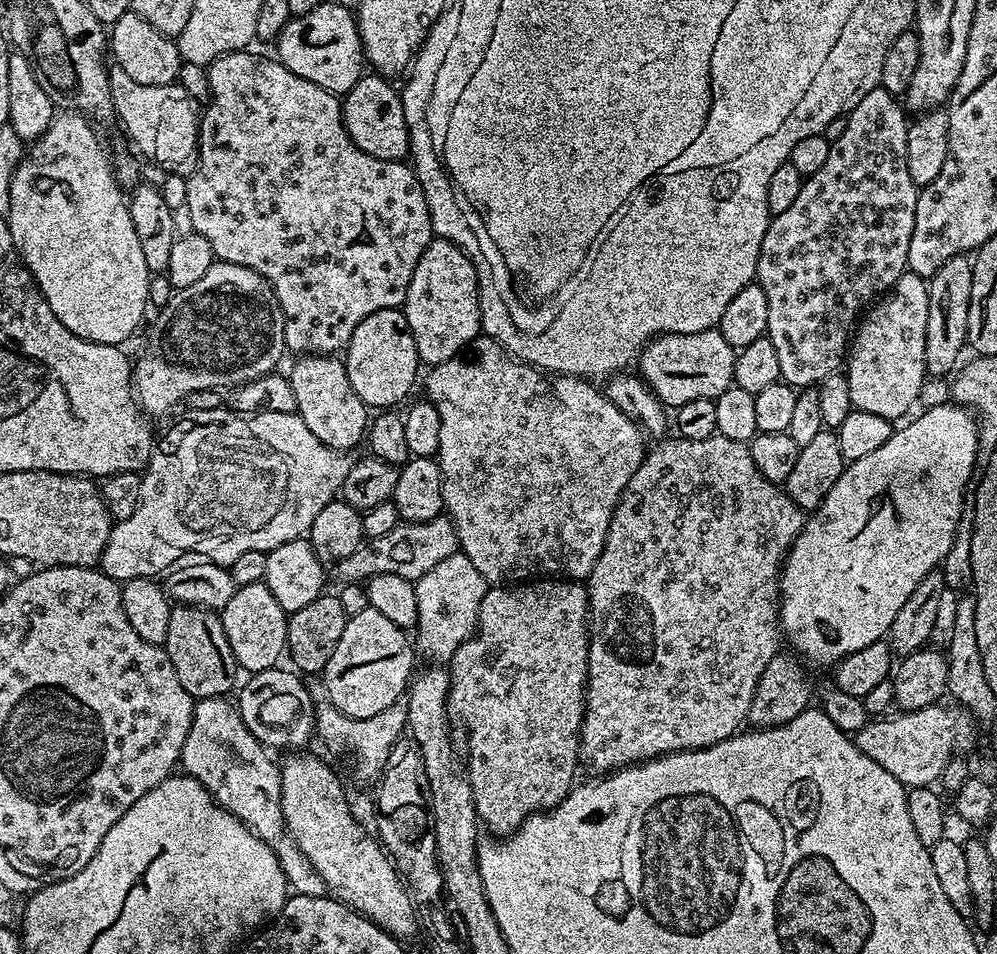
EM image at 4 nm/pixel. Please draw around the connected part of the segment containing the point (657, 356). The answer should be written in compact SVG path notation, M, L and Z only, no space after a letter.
M719 327L708 328L698 334L666 334L656 336L645 344L644 349L640 351L638 372L657 399L669 409L675 410L686 402L694 402L694 398L715 400L726 389L733 387L737 355L737 349L732 348L726 338L722 338Z

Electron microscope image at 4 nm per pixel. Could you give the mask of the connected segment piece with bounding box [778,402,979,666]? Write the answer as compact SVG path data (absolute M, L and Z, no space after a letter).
M955 402L924 408L921 413L913 424L897 427L890 442L845 467L830 494L805 519L804 529L784 558L778 601L782 636L787 647L809 665L835 666L842 658L884 640L906 598L926 574L943 565L954 542L964 491L975 468L978 420Z

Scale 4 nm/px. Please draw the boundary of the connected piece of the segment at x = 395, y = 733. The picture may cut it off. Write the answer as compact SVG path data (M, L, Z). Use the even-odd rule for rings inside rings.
M405 692L397 698L393 705L386 706L381 713L374 714L366 719L351 719L342 714L327 700L317 701L314 706L314 732L315 735L334 750L352 750L360 756L354 772L355 782L362 788L373 789L377 786L388 756L397 741L405 733L409 718L409 696Z

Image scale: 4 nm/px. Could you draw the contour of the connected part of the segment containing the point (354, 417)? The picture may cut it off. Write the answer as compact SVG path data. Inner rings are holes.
M304 354L287 373L290 386L294 390L296 412L310 426L310 434L326 446L341 450L352 450L356 443L365 439L370 423L368 405L354 394L350 378L346 374L343 359L332 354Z

